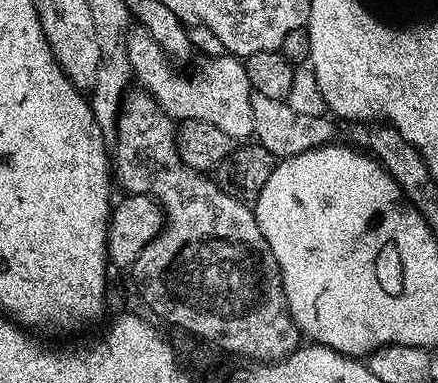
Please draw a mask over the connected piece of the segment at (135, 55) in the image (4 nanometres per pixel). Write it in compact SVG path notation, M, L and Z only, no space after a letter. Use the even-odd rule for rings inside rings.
M134 25L127 30L125 37L126 52L130 70L137 86L166 110L175 120L195 119L208 121L216 129L228 133L235 141L246 141L255 134L254 110L252 109L252 88L248 81L245 62L238 57L218 59L203 75L195 79L182 79L174 72L175 64L171 56L163 51L160 44L148 34L145 27ZM171 63L171 64L170 64ZM250 135L250 136L249 136Z

